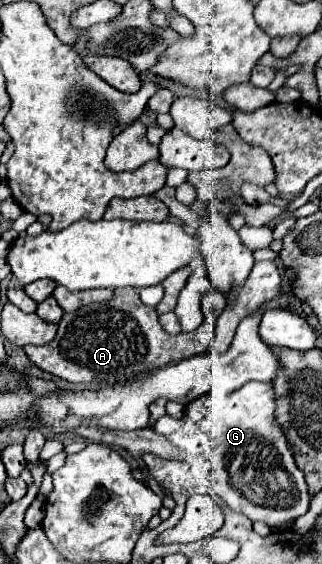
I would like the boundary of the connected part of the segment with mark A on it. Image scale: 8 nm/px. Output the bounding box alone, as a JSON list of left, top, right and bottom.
[24,287,226,385]

